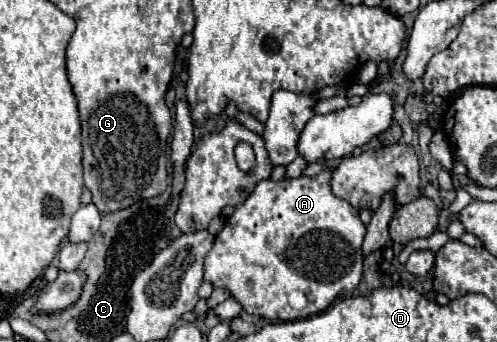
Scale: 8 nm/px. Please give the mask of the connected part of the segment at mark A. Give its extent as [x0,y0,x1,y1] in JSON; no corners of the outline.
[204,168,366,322]

